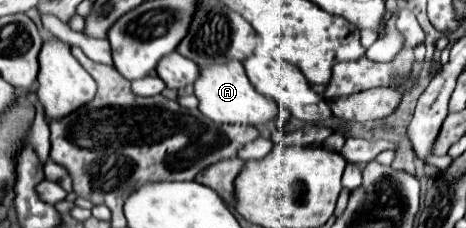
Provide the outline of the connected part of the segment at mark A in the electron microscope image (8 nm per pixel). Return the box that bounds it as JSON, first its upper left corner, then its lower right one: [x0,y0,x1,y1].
[194,61,282,129]

